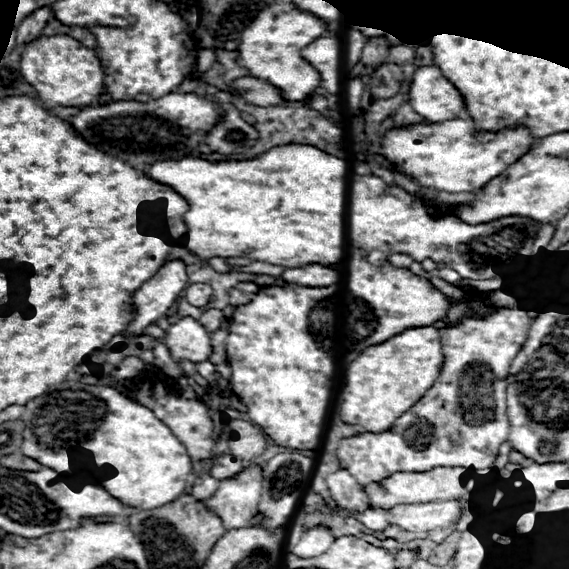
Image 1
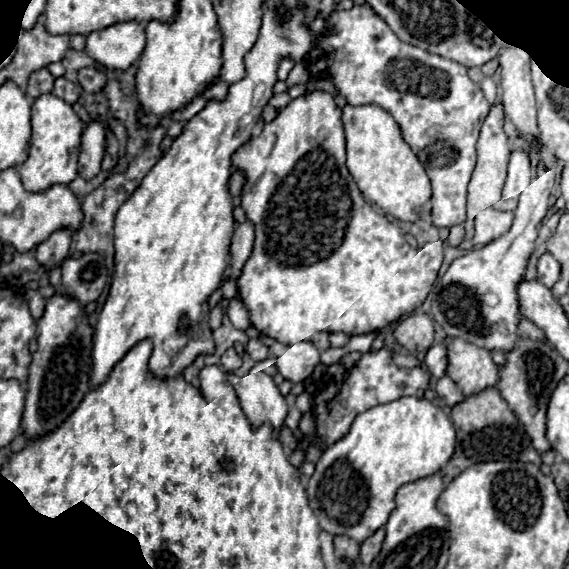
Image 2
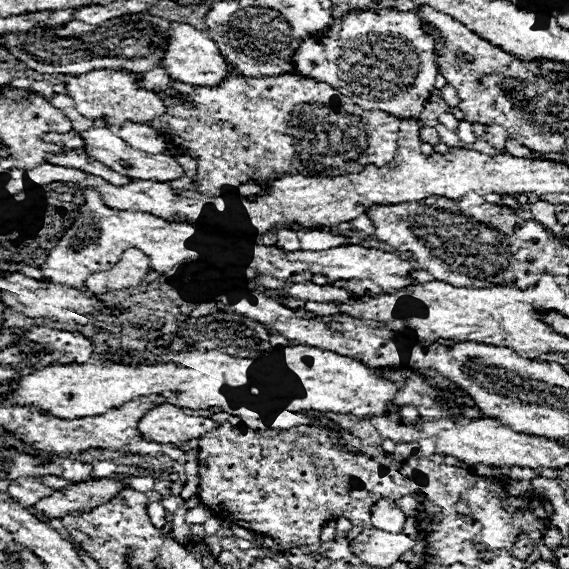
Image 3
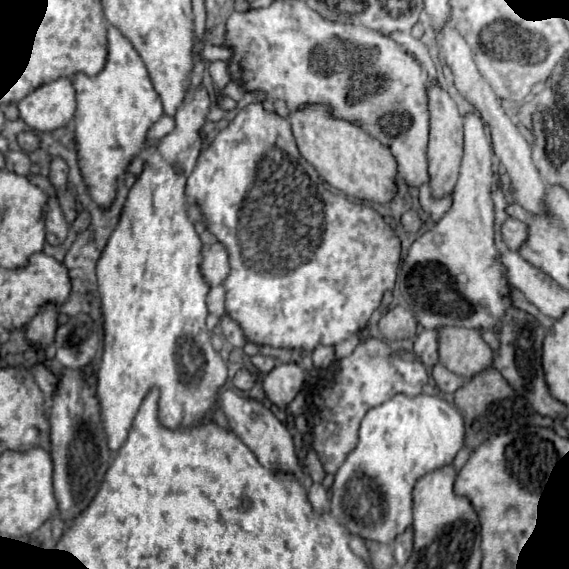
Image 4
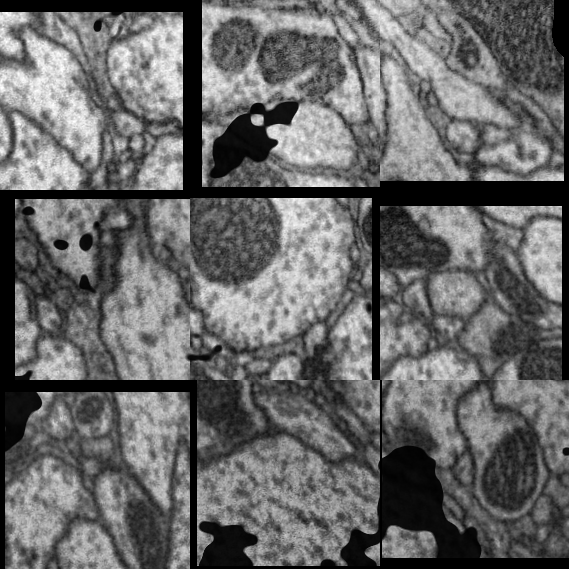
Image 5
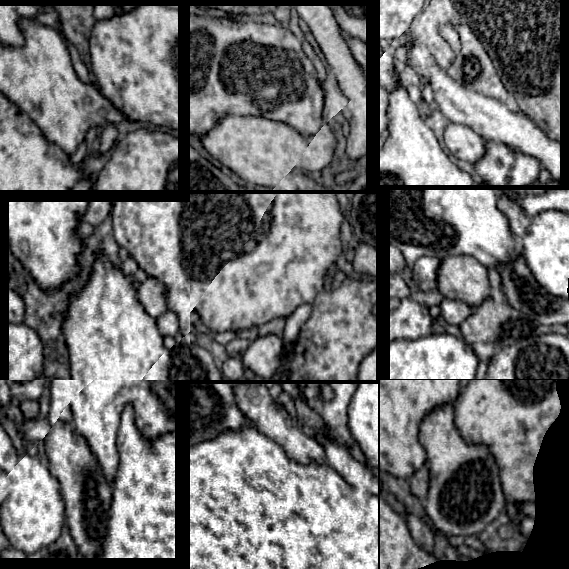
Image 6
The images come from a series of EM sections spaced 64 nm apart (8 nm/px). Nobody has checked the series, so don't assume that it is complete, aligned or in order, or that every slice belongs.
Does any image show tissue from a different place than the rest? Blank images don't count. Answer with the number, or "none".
3

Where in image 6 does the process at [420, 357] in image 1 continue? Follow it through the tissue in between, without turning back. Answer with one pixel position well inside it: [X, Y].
[270, 154]

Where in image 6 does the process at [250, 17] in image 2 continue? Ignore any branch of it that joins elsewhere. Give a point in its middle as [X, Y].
[40, 78]

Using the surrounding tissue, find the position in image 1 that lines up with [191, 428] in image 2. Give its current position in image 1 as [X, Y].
[90, 254]

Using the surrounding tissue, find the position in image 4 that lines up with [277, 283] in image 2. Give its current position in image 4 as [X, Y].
[267, 292]

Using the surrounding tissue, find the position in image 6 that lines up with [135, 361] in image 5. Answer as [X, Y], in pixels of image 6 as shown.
[87, 352]

